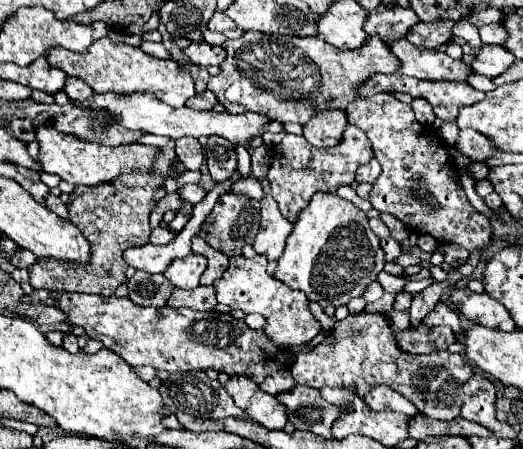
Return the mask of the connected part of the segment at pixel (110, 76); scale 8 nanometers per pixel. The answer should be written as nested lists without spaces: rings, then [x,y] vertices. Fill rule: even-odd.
[[[103,37],[101,41],[95,41],[87,53],[73,53],[69,49],[55,47],[55,49],[49,49],[45,57],[51,65],[59,67],[69,77],[83,79],[95,93],[121,93],[121,95],[149,93],[171,107],[185,107],[187,99],[195,95],[193,77],[189,75],[189,71],[183,69],[181,63],[171,59],[151,57],[127,43],[113,45],[107,37]]]

